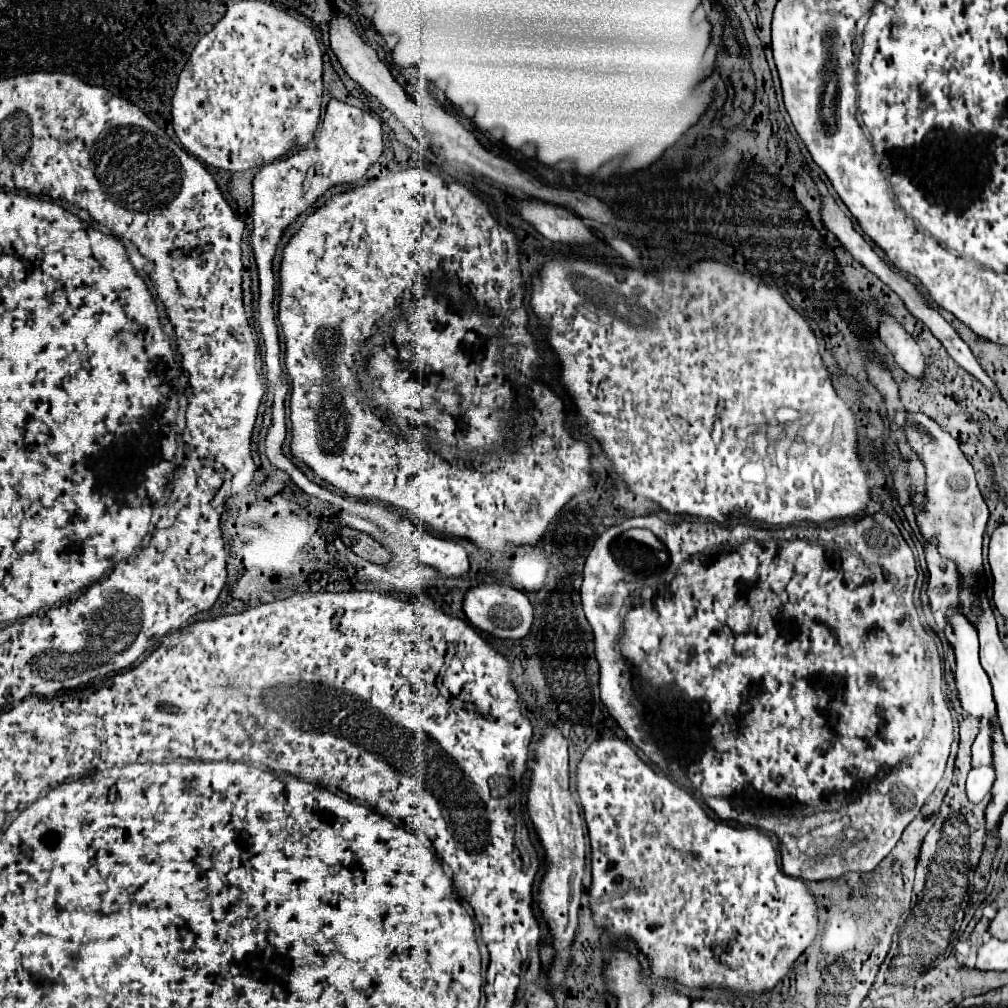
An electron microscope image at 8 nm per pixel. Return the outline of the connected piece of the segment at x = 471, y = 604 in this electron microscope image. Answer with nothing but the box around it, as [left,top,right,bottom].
[464,584,532,638]

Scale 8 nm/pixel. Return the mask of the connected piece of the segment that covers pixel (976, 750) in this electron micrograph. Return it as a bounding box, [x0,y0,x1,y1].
[972,722,992,766]

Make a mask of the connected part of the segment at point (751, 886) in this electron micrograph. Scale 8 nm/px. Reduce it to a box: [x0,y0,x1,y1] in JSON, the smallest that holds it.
[576,736,818,998]

